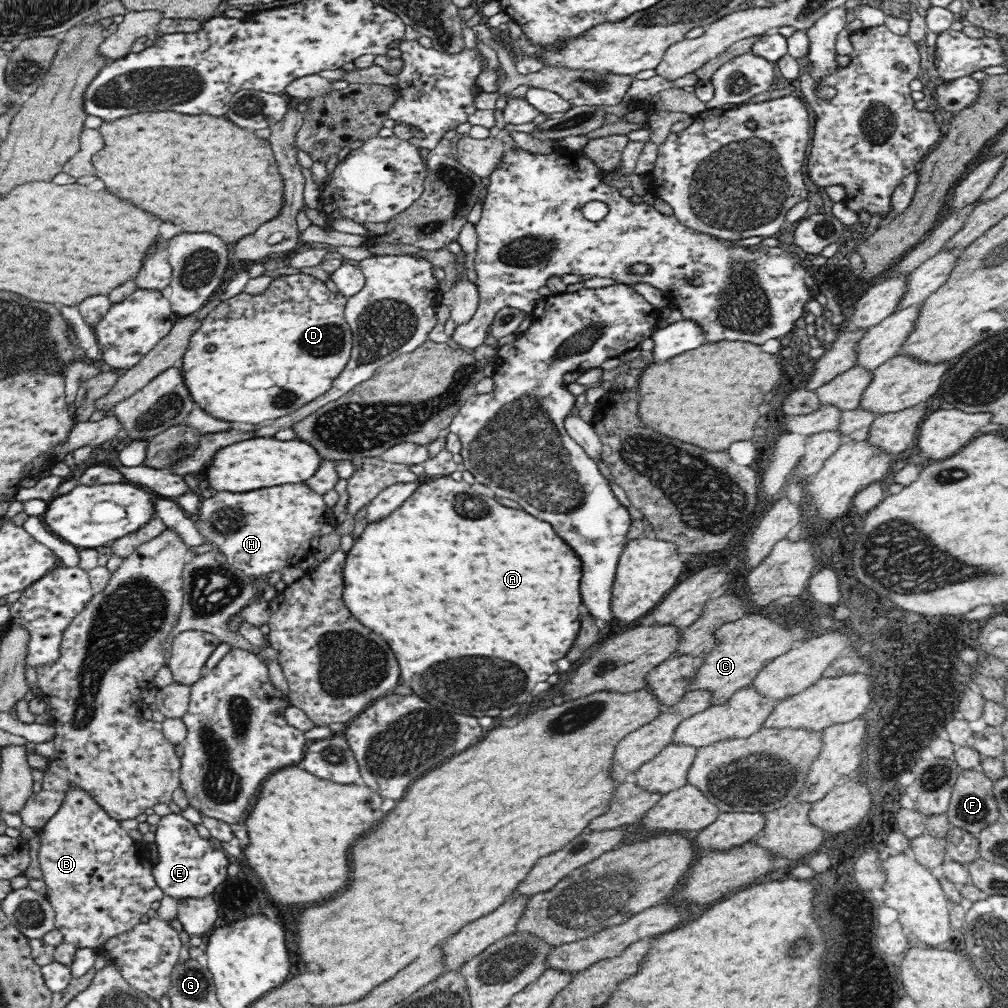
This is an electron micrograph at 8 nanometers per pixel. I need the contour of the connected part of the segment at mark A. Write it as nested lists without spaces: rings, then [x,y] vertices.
[[[440,477],[420,484],[400,508],[396,508],[390,516],[378,522],[368,522],[363,532],[354,540],[352,547],[346,552],[344,564],[344,601],[345,608],[352,612],[364,626],[372,628],[372,632],[380,634],[396,654],[400,662],[400,670],[404,678],[410,678],[410,686],[414,694],[428,700],[439,709],[464,716],[498,716],[502,710],[532,700],[532,690],[538,682],[544,682],[550,674],[558,672],[556,662],[564,658],[580,632],[580,578],[582,568],[578,556],[568,548],[568,544],[554,534],[548,522],[536,520],[524,510],[514,510],[498,504],[494,498],[480,496],[465,481],[456,481],[452,477]]]

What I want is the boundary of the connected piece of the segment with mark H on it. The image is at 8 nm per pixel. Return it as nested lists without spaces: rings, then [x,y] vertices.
[[[304,483],[280,484],[244,494],[217,492],[210,498],[202,498],[192,522],[204,539],[202,544],[212,546],[210,551],[220,553],[234,568],[253,578],[276,572],[286,566],[296,566],[302,558],[314,555],[320,538],[330,534],[337,525],[333,520],[331,507],[326,504],[323,495],[314,492]]]

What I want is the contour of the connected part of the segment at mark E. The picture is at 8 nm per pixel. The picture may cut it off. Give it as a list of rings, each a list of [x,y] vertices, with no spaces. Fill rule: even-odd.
[[[170,813],[162,817],[155,833],[158,862],[153,865],[154,879],[165,895],[178,900],[205,898],[226,880],[226,868],[230,864],[227,852],[212,847],[208,839],[199,835],[195,825],[181,815]]]

